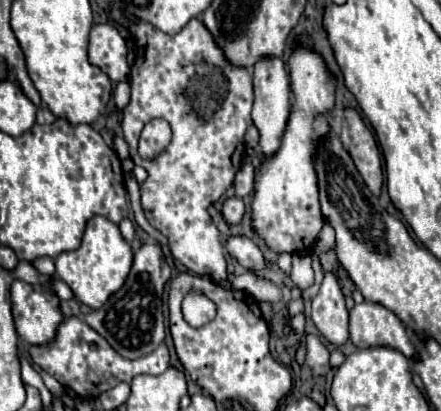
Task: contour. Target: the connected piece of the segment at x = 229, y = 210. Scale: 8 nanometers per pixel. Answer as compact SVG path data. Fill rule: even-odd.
M228 197L222 207L222 217L228 225L238 225L244 217L244 203L238 197Z

